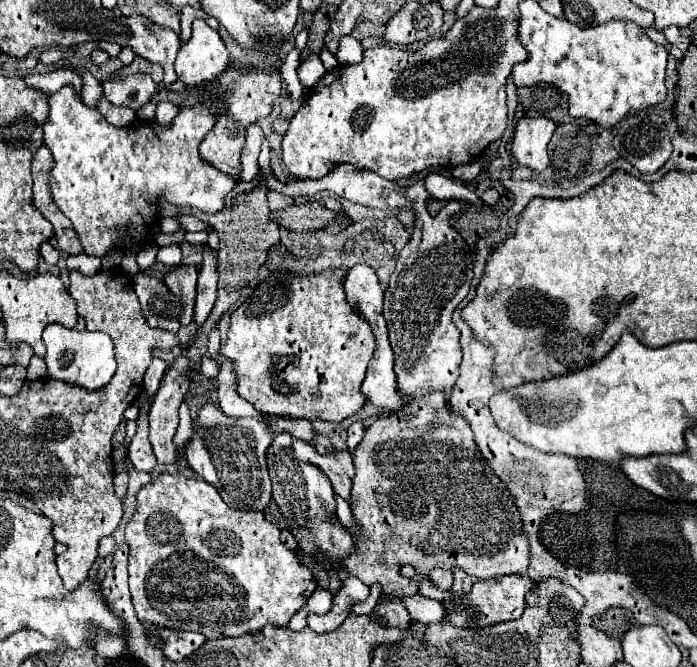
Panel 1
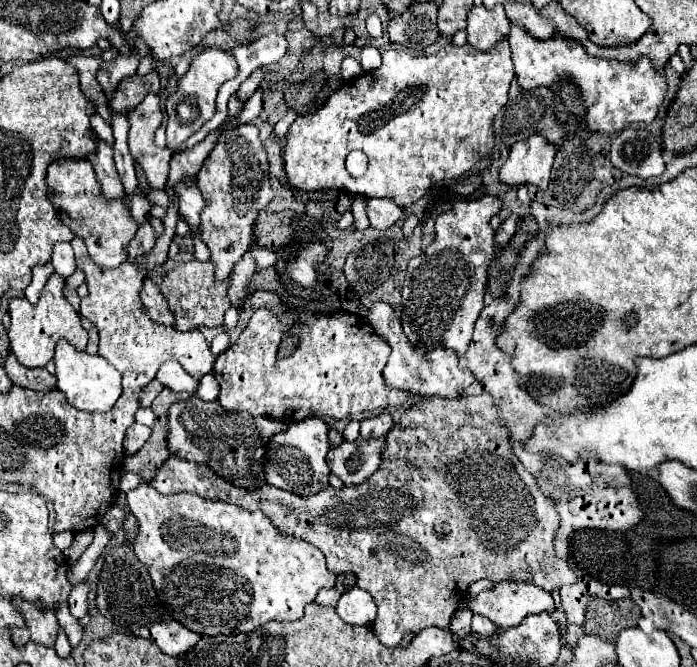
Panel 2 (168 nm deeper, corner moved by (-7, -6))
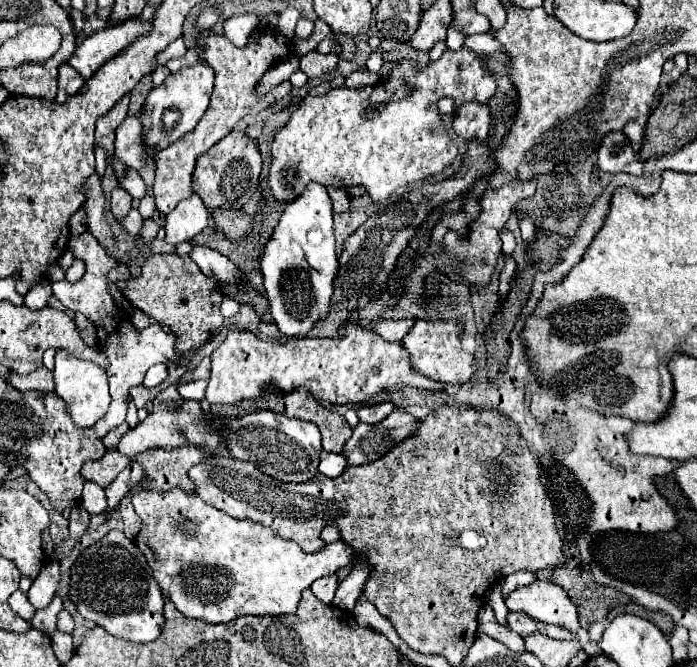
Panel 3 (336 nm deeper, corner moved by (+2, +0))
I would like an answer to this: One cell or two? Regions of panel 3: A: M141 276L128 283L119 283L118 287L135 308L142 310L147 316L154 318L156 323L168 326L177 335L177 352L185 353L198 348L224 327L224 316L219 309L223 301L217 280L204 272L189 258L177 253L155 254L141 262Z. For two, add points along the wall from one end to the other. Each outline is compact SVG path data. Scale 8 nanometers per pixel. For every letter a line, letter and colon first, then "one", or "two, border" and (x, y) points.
A: one

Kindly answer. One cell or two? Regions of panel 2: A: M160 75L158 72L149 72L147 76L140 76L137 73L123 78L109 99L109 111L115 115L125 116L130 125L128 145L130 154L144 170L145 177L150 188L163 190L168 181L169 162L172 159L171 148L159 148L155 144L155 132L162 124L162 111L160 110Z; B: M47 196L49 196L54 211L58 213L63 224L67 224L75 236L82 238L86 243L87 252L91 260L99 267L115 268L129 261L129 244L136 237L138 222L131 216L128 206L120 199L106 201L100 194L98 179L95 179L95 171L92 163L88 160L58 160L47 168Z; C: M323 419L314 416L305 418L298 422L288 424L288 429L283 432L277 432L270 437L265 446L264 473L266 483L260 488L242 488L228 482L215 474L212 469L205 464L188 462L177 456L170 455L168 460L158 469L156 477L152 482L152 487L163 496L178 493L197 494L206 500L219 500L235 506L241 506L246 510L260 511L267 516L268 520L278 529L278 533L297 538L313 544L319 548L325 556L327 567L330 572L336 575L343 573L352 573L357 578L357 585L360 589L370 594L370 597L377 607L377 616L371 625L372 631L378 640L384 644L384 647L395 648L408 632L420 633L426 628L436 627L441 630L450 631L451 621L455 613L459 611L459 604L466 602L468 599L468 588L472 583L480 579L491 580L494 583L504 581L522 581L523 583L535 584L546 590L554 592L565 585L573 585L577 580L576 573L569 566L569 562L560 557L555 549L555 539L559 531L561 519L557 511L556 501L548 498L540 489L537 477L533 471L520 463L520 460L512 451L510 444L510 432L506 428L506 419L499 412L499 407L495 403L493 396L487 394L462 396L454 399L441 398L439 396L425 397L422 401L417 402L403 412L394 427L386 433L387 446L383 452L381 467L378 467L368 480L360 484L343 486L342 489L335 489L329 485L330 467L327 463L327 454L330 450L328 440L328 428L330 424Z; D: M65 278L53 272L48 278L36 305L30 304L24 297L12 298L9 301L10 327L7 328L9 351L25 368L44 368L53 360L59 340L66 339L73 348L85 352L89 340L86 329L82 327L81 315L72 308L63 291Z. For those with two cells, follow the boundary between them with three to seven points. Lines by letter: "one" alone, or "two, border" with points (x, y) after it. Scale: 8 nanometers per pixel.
A: two, border (158, 94), (149, 93), (128, 116)
B: one
C: two, border (266, 483), (303, 496), (316, 493), (328, 484)
D: one

